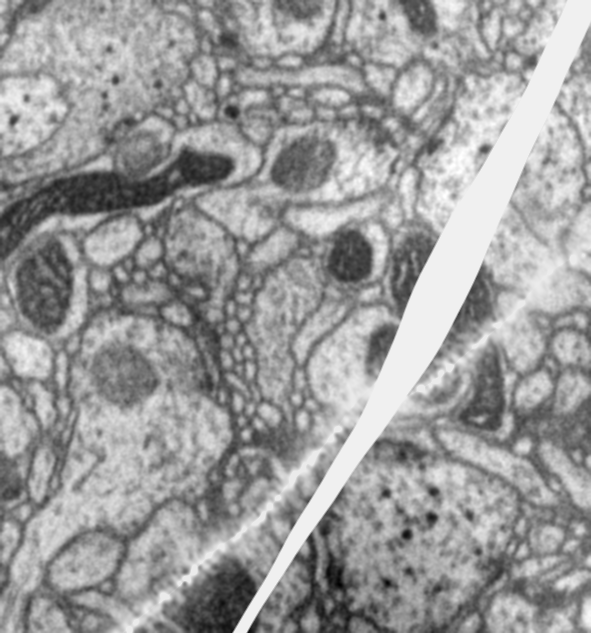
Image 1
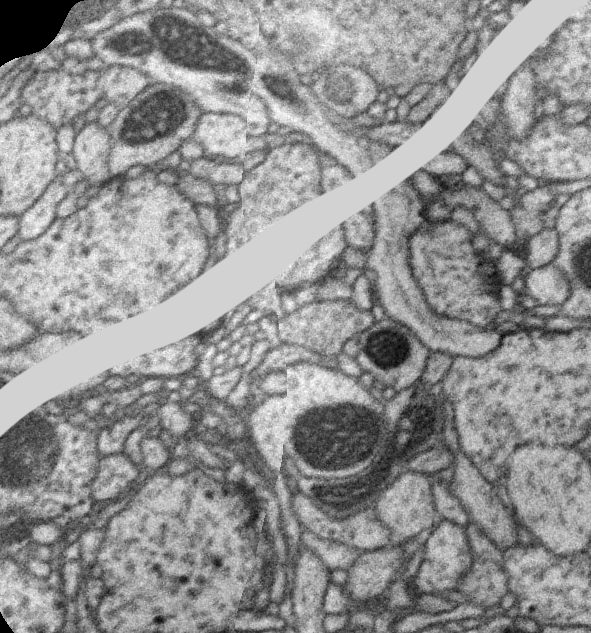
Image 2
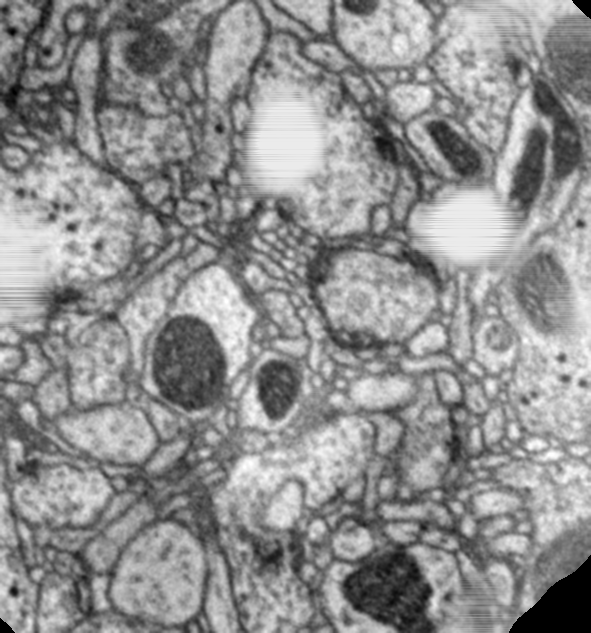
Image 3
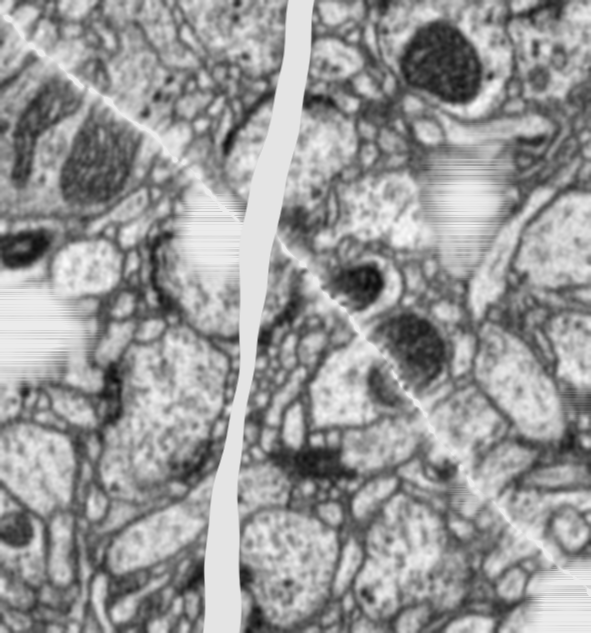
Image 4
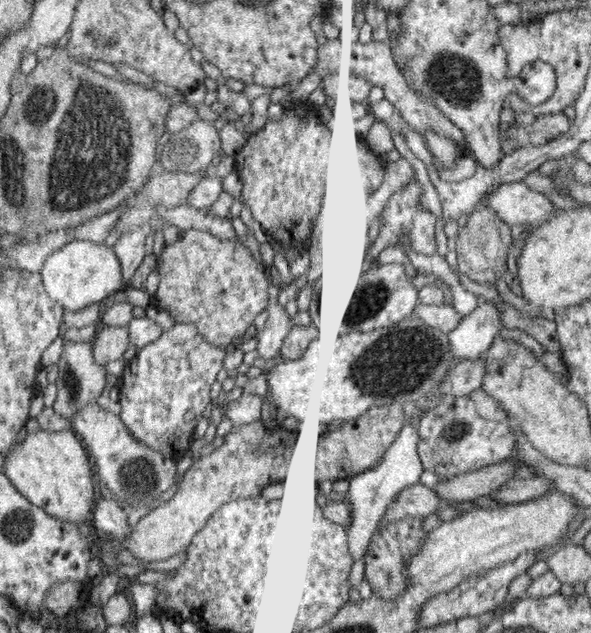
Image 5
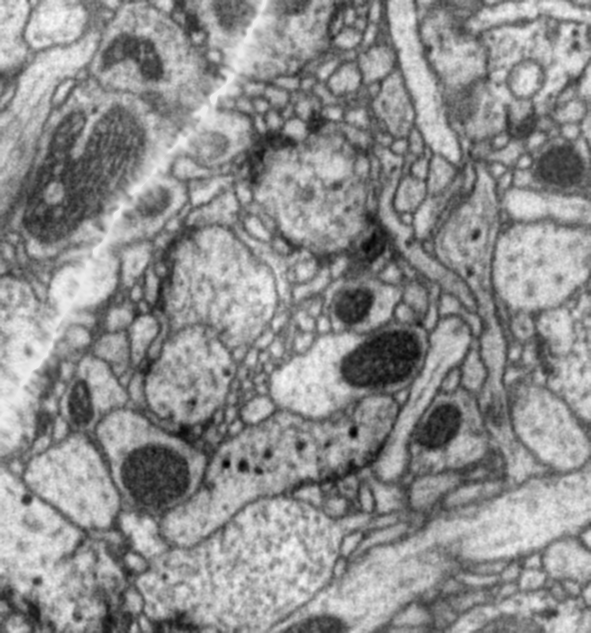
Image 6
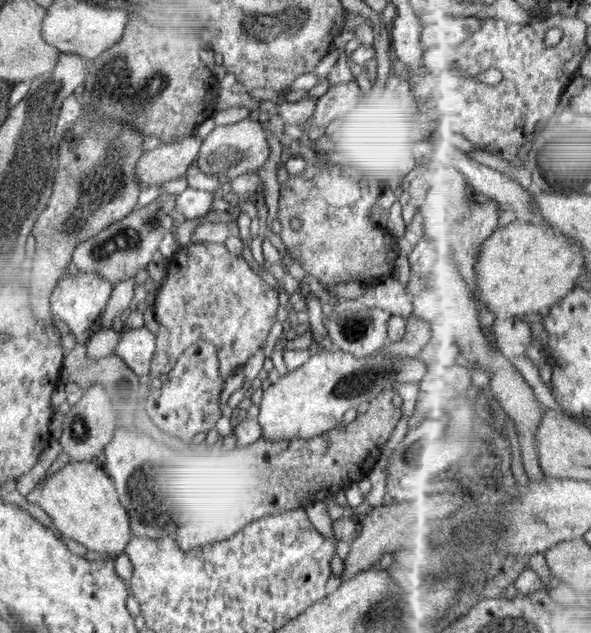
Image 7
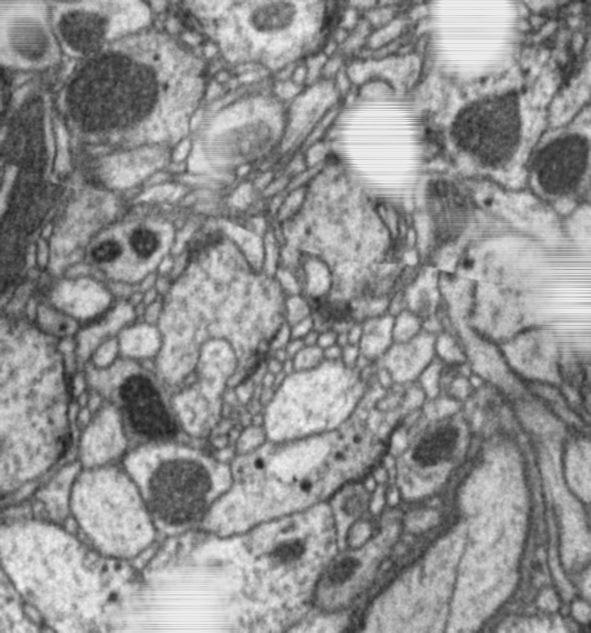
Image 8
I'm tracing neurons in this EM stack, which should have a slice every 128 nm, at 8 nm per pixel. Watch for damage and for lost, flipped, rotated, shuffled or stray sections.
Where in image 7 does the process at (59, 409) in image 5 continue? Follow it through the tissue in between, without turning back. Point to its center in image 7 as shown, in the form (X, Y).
(92, 423)

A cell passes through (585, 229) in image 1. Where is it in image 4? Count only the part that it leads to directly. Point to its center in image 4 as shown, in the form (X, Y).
(575, 239)

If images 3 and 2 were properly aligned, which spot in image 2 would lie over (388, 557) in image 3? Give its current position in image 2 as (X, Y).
(557, 260)

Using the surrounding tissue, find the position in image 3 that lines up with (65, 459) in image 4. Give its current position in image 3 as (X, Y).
(350, 57)

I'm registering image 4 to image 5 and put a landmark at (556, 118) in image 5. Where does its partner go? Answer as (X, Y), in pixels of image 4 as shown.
(553, 114)

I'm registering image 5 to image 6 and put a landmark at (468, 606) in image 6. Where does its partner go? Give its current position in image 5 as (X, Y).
(482, 614)

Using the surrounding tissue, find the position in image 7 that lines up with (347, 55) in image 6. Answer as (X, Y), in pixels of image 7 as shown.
(344, 70)

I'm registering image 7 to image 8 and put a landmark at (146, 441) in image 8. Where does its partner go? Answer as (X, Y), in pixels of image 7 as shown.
(135, 447)

